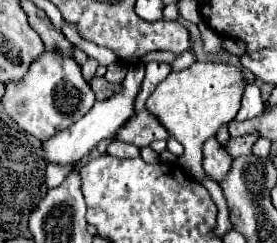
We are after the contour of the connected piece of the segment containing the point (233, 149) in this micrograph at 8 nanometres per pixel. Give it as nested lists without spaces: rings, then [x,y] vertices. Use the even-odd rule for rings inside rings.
[[[243,135],[243,137],[231,137],[227,143],[223,143],[221,147],[225,149],[227,155],[231,155],[233,159],[241,157],[241,155],[253,155],[251,147],[253,143],[259,139],[259,135]]]

